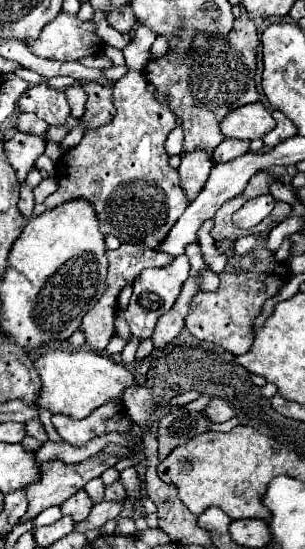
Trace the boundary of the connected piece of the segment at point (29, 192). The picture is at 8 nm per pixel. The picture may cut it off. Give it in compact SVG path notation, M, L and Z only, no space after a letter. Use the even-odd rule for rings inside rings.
M21 182L21 194L19 194L19 204L17 206L19 206L23 216L27 216L27 218L31 216L35 202L33 202L33 188L27 182Z

